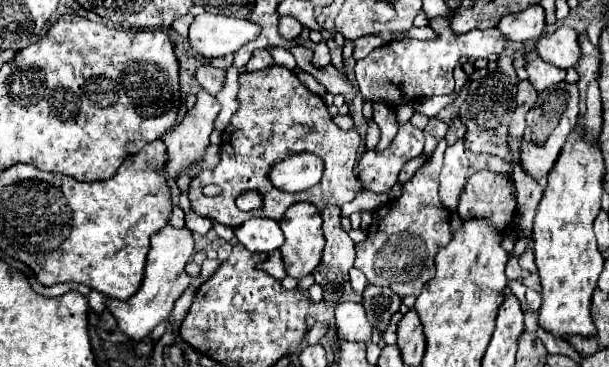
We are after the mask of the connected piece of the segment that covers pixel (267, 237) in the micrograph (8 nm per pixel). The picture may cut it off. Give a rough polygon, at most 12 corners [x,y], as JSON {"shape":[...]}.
{"shape":[[250,218],[234,228],[250,252],[272,252],[284,244],[276,220]]}

